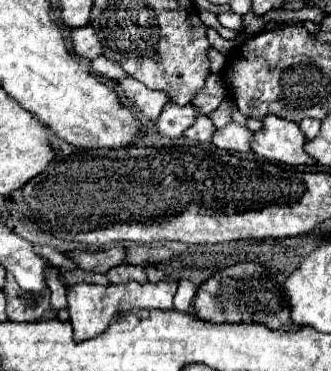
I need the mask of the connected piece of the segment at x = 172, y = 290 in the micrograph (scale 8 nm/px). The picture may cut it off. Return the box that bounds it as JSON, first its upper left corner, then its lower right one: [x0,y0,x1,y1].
[68,282,178,342]

